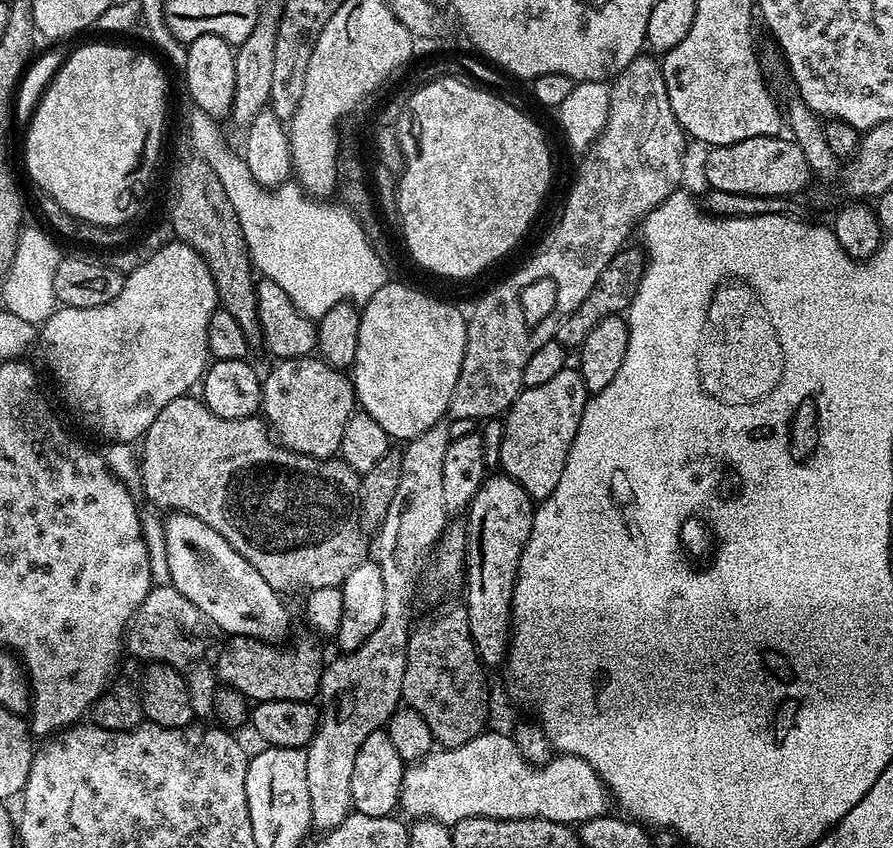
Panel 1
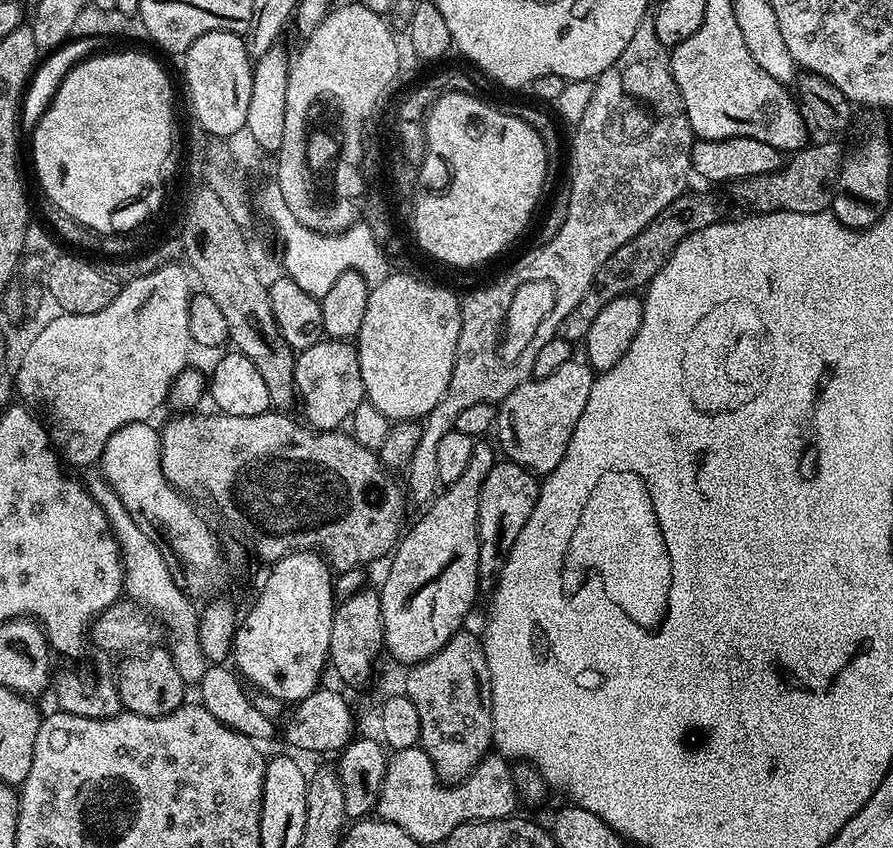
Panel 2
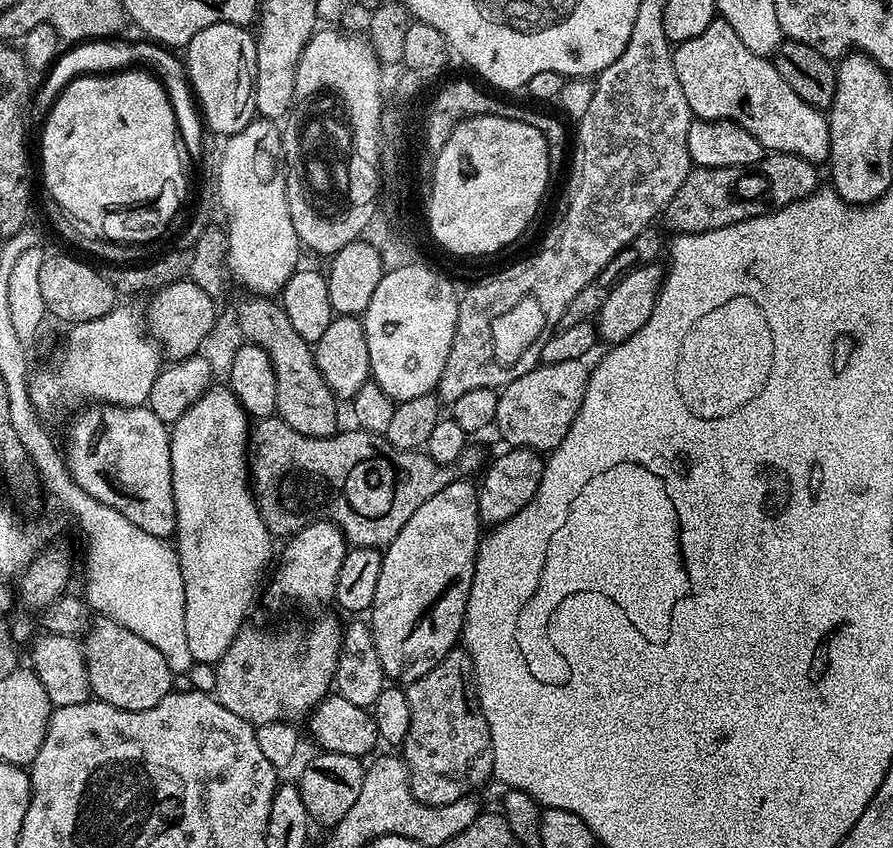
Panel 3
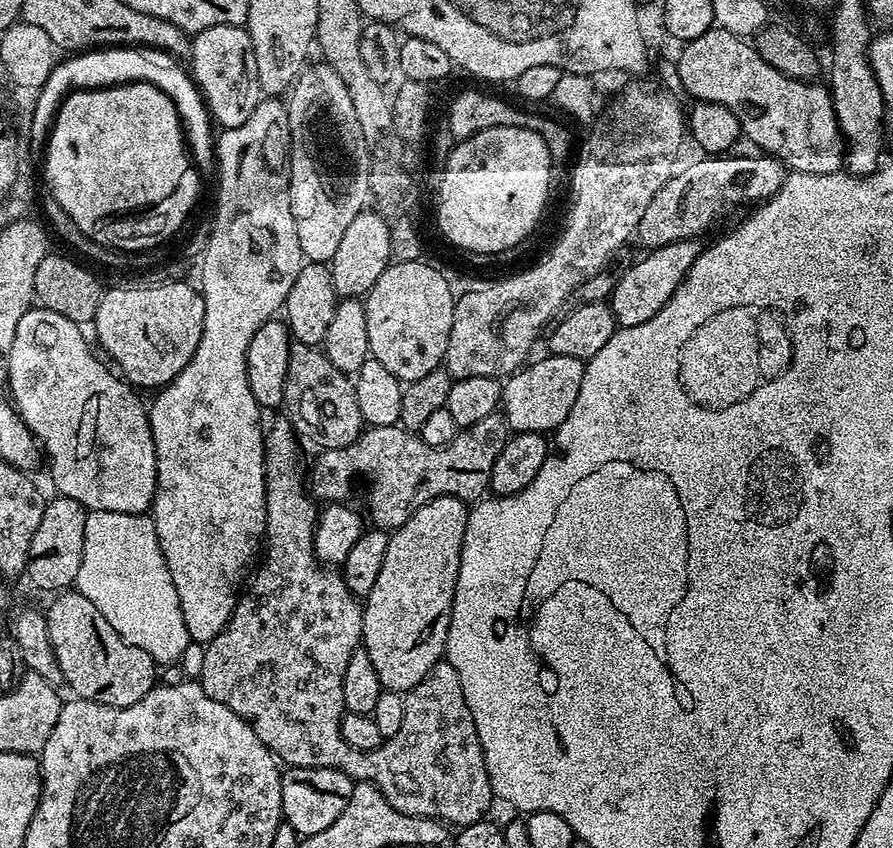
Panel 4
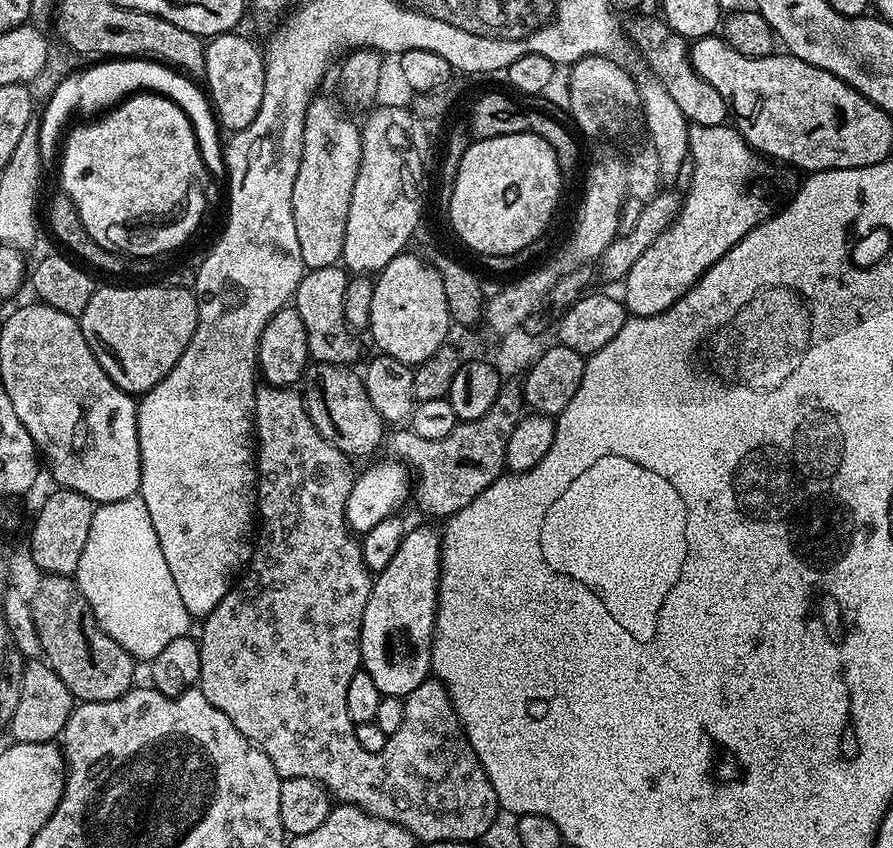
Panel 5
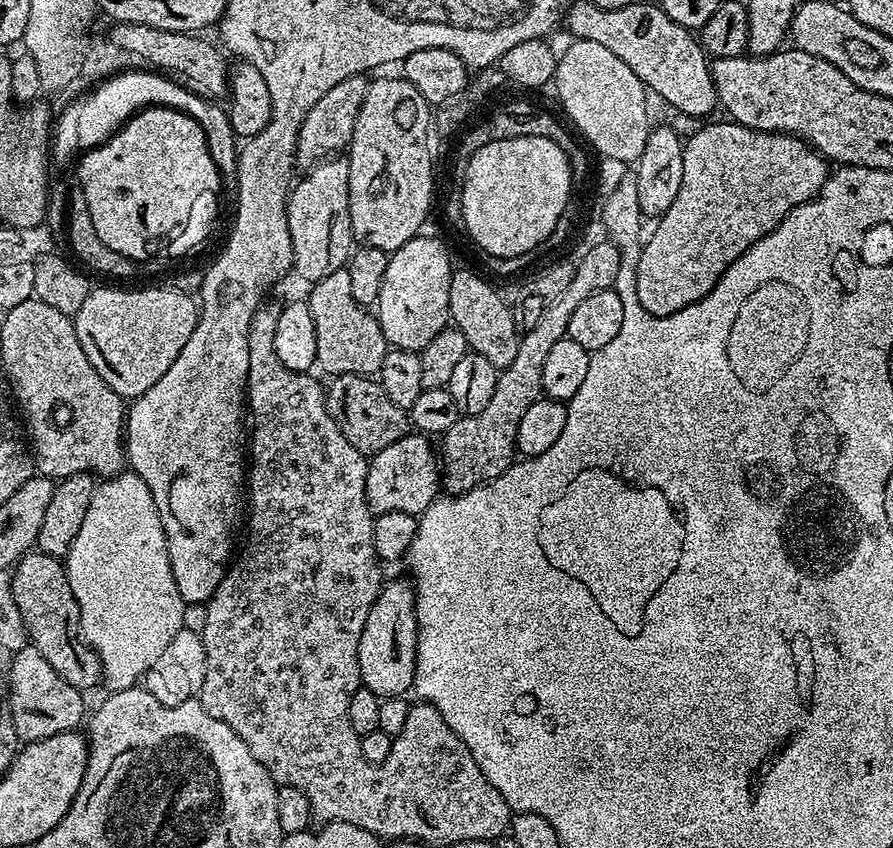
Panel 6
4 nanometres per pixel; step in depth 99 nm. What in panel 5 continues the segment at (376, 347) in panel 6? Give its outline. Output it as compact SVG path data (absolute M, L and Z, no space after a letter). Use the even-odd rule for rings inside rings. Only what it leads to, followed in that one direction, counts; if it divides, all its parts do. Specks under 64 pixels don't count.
M339 263L321 268L307 269L298 282L298 290L294 297L294 307L306 326L308 339L308 355L313 361L322 364L355 365L360 356L360 344L355 340L353 329L349 328L344 317L344 299L346 286L350 276Z

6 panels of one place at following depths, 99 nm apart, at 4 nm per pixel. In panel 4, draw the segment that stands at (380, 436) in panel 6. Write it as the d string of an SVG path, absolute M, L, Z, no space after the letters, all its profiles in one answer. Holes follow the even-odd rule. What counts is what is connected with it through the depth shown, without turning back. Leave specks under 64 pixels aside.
M293 343L282 408L293 429L303 439L305 436L313 440L320 450L350 446L366 427L362 410L358 410L356 385L349 373L338 370L338 366L334 366L328 355L315 344Z

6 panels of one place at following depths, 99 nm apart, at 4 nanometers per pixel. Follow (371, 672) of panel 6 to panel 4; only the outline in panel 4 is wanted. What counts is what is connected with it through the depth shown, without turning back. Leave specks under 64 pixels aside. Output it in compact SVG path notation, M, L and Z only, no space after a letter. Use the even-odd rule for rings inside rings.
M439 496L418 509L401 528L389 535L382 570L374 588L363 601L364 630L362 646L374 662L381 689L401 694L410 691L444 656L446 634L450 630L450 614L454 606L454 590L462 558L462 538L470 508L465 501L453 496Z

